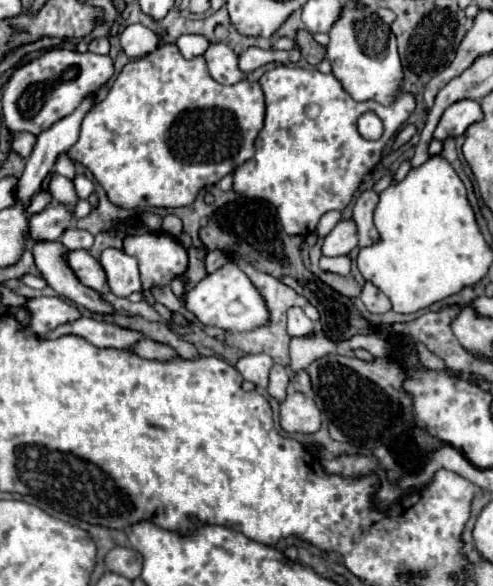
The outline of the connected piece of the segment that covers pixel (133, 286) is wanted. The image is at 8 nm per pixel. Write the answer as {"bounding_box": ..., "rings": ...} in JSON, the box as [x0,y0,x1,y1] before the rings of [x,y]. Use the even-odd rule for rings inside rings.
{"bounding_box":[99,248,141,296],"rings":[[[107,248],[99,258],[105,274],[107,286],[115,296],[129,296],[133,292],[141,292],[141,278],[137,260],[123,250]]]}

